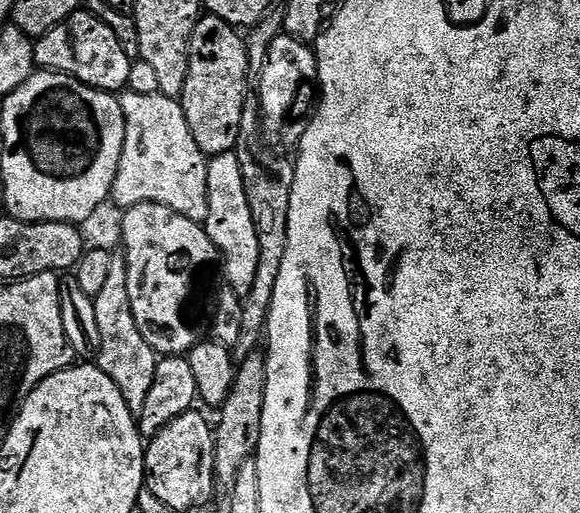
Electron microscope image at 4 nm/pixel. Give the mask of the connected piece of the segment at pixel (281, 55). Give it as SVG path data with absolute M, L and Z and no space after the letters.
M283 35L275 39L272 47L268 47L266 65L256 77L258 108L262 110L262 131L266 134L267 142L275 146L297 146L298 140L310 126L310 117L294 116L305 111L306 104L310 101L310 88L317 85L317 52L307 42L296 37Z

